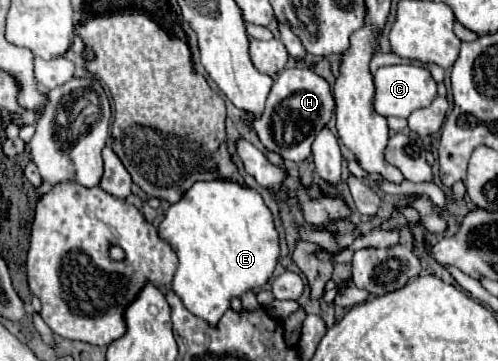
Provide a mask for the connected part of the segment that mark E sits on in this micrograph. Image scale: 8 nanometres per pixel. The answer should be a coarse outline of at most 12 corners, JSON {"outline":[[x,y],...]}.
{"outline":[[193,184],[159,236],[171,284],[217,326],[281,254],[259,192]]}

